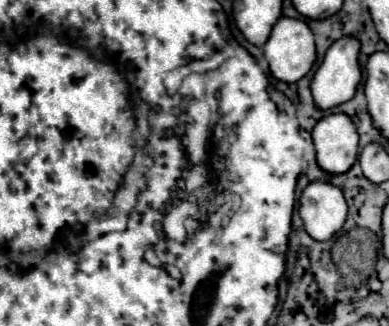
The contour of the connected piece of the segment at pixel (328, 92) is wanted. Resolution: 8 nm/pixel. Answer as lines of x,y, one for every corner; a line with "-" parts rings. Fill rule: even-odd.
342,36
340,40
336,40
328,48
328,52
326,52
318,72
314,74
312,84
310,84
312,96
314,96
314,102
316,102
318,108
328,110
328,108
334,108
334,106
344,104
344,102
354,98
356,88
362,80
362,70
360,70
360,64
358,64
358,56
360,56
360,40
356,36

